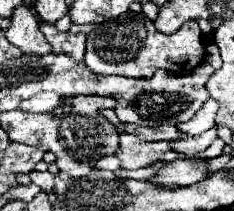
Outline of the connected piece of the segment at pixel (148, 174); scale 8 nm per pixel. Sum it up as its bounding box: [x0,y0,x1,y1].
[114,161,166,180]

